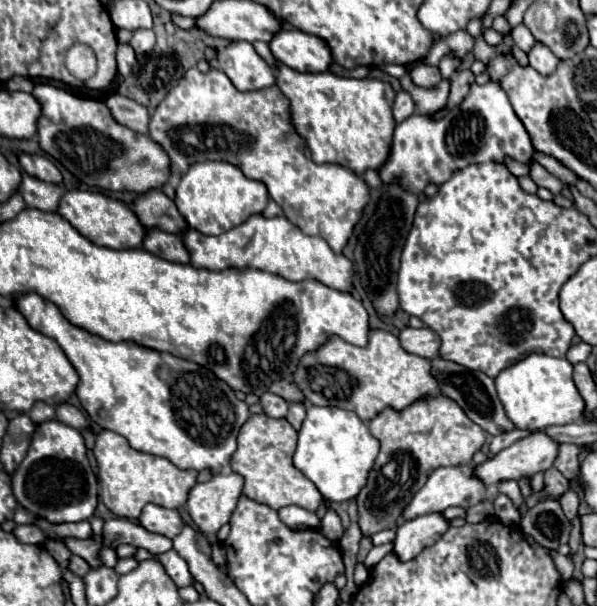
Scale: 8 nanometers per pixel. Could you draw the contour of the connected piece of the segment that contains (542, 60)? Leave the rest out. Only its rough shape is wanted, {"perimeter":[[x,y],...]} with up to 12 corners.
{"perimeter":[[535,43],[529,65],[541,75],[553,73],[559,59],[549,47]]}

